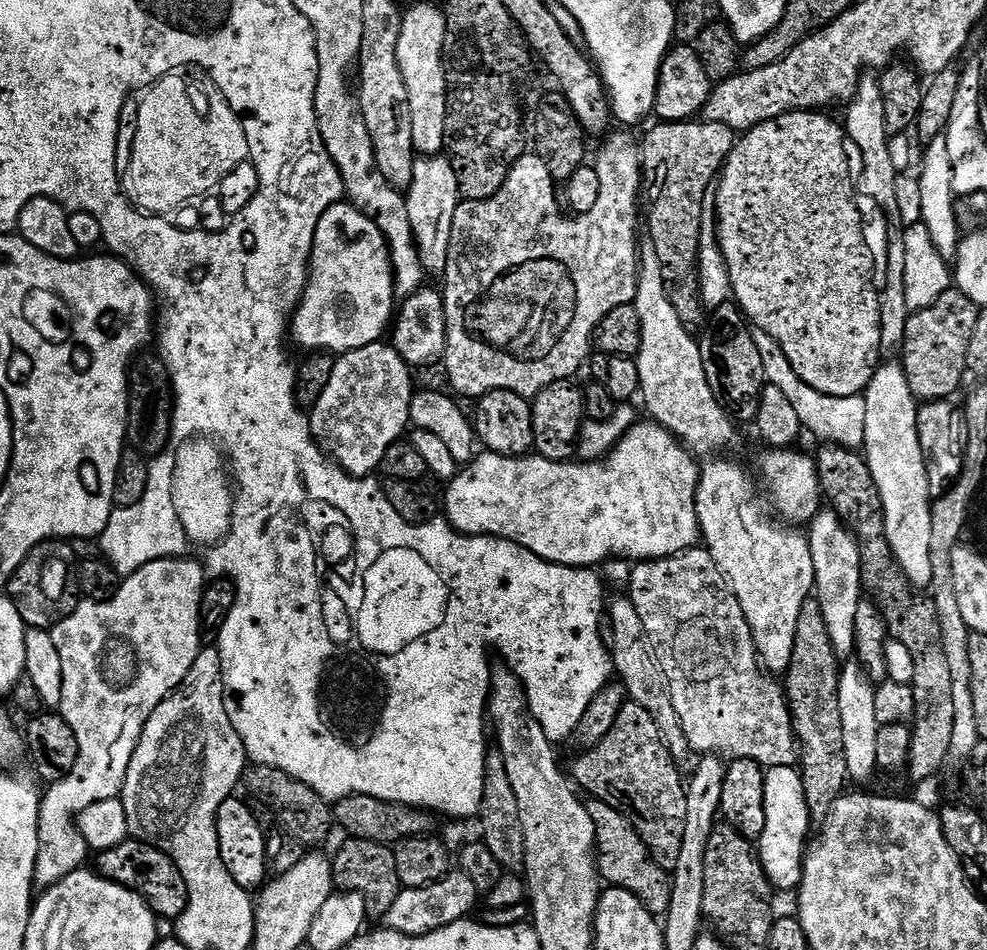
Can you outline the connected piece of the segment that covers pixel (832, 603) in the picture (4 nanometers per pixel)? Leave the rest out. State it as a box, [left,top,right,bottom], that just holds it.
[806,510,865,657]

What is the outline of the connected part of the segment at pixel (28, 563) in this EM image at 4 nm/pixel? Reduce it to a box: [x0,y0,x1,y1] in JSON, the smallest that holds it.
[7,538,78,630]

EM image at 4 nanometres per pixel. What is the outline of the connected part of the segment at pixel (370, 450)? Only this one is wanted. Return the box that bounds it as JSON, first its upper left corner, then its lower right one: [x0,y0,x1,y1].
[310,342,414,478]

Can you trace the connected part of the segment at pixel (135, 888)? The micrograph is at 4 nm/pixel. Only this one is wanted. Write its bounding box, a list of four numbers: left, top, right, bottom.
[98,838,188,921]

